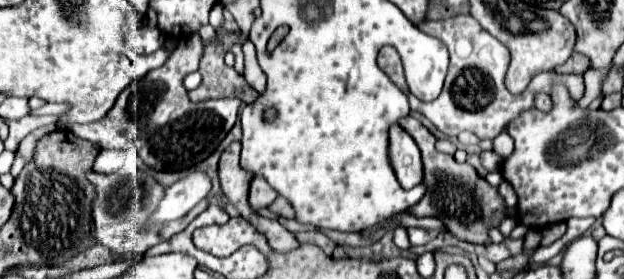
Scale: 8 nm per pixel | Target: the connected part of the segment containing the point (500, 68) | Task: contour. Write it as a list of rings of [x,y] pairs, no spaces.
[[[455,16],[449,20],[437,20],[437,22],[427,20],[425,32],[429,32],[431,36],[437,36],[449,48],[449,56],[451,56],[449,74],[447,74],[443,92],[437,100],[423,102],[411,94],[409,86],[405,84],[405,74],[403,74],[401,64],[393,64],[393,48],[391,46],[383,46],[379,50],[377,64],[407,94],[411,110],[421,112],[445,136],[457,136],[459,132],[467,130],[467,132],[477,134],[479,138],[495,138],[497,134],[501,134],[505,124],[509,124],[509,120],[515,120],[515,116],[519,116],[521,112],[531,110],[535,106],[535,96],[539,92],[551,96],[551,92],[557,84],[563,84],[567,88],[571,100],[579,100],[583,96],[585,86],[583,86],[581,76],[557,74],[557,72],[539,74],[537,78],[533,78],[533,82],[529,84],[529,88],[523,94],[513,96],[505,88],[505,72],[507,72],[507,66],[511,60],[509,50],[505,44],[501,44],[497,38],[493,38],[489,32],[485,32],[481,28],[481,24],[477,20],[473,20],[473,16]]]

